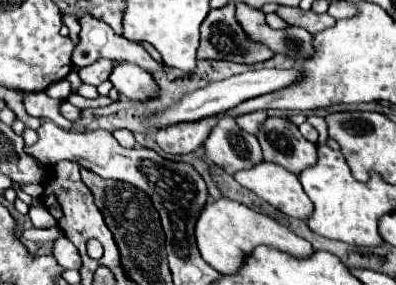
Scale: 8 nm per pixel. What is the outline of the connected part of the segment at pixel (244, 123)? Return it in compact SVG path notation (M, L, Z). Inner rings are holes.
M253 111L253 113L247 113L247 115L237 117L235 121L237 121L237 125L243 131L247 131L251 135L257 135L261 131L261 125L265 123L265 119L267 119L267 113L265 111Z

